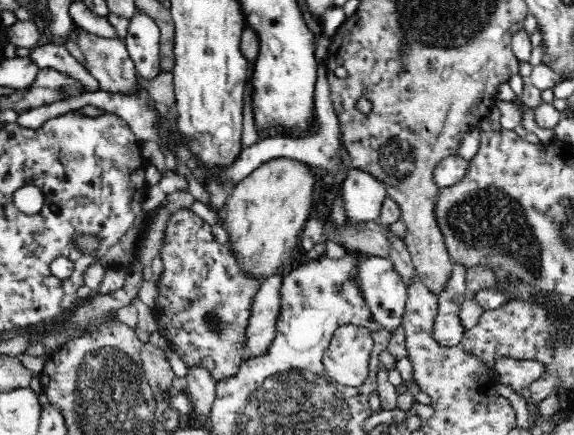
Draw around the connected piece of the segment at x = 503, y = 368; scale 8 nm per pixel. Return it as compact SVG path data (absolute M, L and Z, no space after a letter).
M498 357L494 363L497 383L510 385L512 389L522 395L522 391L536 381L545 372L544 364L533 359L512 359L512 357Z

